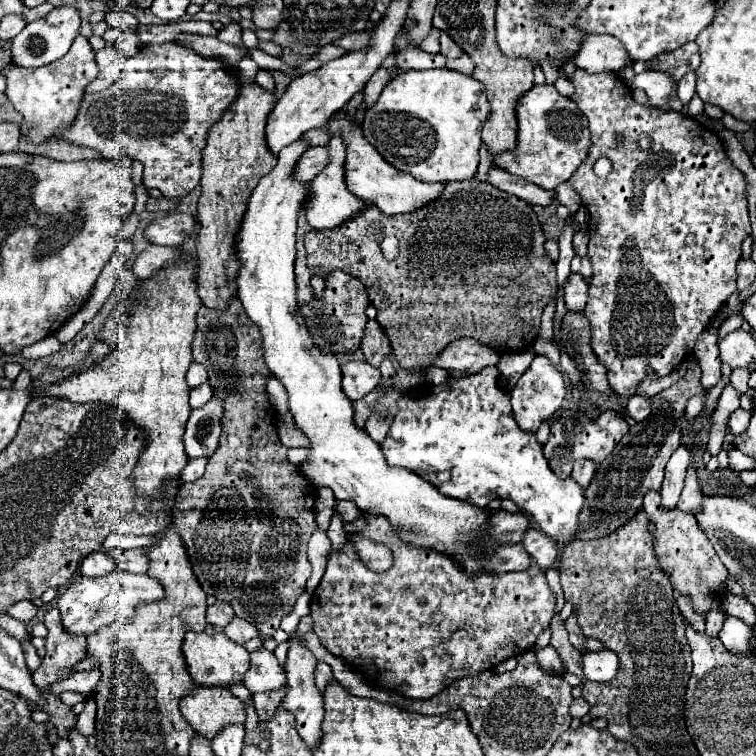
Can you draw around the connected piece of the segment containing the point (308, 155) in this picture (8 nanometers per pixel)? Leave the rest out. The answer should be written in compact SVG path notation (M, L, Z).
M311 146L309 150L305 150L299 158L299 162L295 164L293 170L293 178L297 182L309 182L311 178L315 178L315 174L319 174L325 164L329 162L329 154L325 146Z

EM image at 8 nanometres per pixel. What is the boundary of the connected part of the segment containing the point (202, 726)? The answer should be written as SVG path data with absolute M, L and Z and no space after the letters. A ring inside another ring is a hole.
M195 684L195 688L183 696L179 706L185 720L199 734L209 738L215 736L215 730L219 730L223 722L239 722L239 718L245 722L243 702L235 698L229 688Z

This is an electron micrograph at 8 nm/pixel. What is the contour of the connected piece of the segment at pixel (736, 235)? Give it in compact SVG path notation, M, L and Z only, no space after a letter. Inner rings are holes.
M577 68L569 82L575 88L571 100L589 118L593 142L587 158L567 180L589 212L587 234L593 276L589 280L585 314L593 330L591 346L597 358L607 366L611 388L619 396L629 398L649 370L657 376L673 372L683 358L693 352L697 336L735 292L735 268L741 258L741 244L751 234L747 180L727 158L721 140L713 132L681 112L663 112L637 104L627 84L621 82L615 72L589 74ZM617 134L623 136L621 146L615 144ZM601 156L613 162L613 172L605 178L593 172L593 164Z

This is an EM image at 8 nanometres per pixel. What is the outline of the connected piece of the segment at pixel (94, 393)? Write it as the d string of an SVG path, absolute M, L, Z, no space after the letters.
M183 256L177 266L163 268L143 280L147 282L147 302L131 310L123 344L119 344L119 348L101 364L71 376L45 392L45 396L67 398L71 402L101 402L125 410L145 438L143 454L133 468L133 486L139 496L153 500L165 498L165 482L179 482L181 472L189 462L183 446L183 434L191 412L191 388L187 386L185 374L191 364L191 342L197 330L195 316L201 308L195 276L193 264L187 256Z

